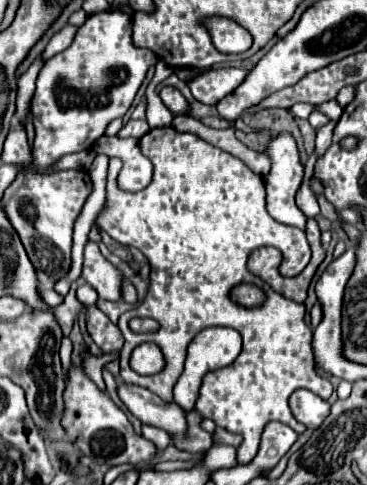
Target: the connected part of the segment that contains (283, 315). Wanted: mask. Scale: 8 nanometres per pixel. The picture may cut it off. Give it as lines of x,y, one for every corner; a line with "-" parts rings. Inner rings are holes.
171,126
153,128
139,140
139,146
141,146
141,152
153,162
151,184
139,192
121,192
117,188
117,180
115,180
117,172
119,172
117,160
111,158
109,172
107,172
107,200
95,218
95,224
103,232
107,232
113,240
141,250
147,256
149,266
151,266
149,292
145,294
143,302
137,304
135,308
131,308
129,312
125,312
117,324
125,338
125,346
121,350
121,378
129,384
137,384
141,388
151,390
153,394
157,394
163,400
173,400
171,392
173,392
175,380
183,372
187,346
191,344
191,340
209,326
227,326
227,328
237,330
243,338
243,350
229,366
205,374
201,388
199,388
197,412
201,412
205,418
211,418
217,426
243,436
243,446
241,446
241,450
237,450
237,454
239,454
239,464
247,464
257,454
261,432
267,422
279,420
279,422
291,426
295,432
305,430
305,426
293,418
289,404
287,404
289,396
297,388
307,388
307,390
315,392
317,396
321,396
323,400
327,400
333,392
331,382
327,378
321,378
315,372
313,354
311,354
311,328
305,324
305,306
283,298
281,294
271,290
271,286
267,286
265,282
261,282
257,276
253,276
247,270
247,258
249,258
251,250
255,250
259,246
273,246
273,248
281,250
281,254
283,254
279,266
280,274
284,277
297,276
311,258
311,250
305,240
305,232
269,218
269,214
265,210
263,178
257,176
255,172
251,172
245,162
241,162
239,158
235,158
233,154
229,154
217,146
211,146
197,134
177,132
-
243,282
259,286
265,292
265,302
259,306
251,306
251,308
233,302
231,290
-
135,316
157,320
159,330
149,332
149,334
133,332
129,328
129,320
-
141,342
155,342
161,348
161,352
165,356
165,368
159,374
141,376
131,370
131,366
129,366
131,350

